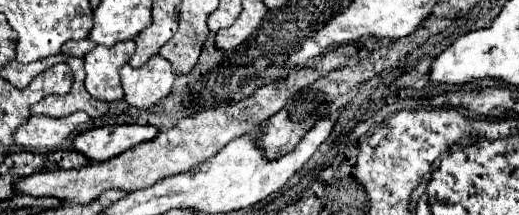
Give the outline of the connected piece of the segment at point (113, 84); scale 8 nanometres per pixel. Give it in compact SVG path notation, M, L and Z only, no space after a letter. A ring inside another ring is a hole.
M123 41L113 47L97 45L93 51L85 55L85 87L87 91L109 103L123 99L123 89L119 83L119 69L129 61L135 51L133 41Z

